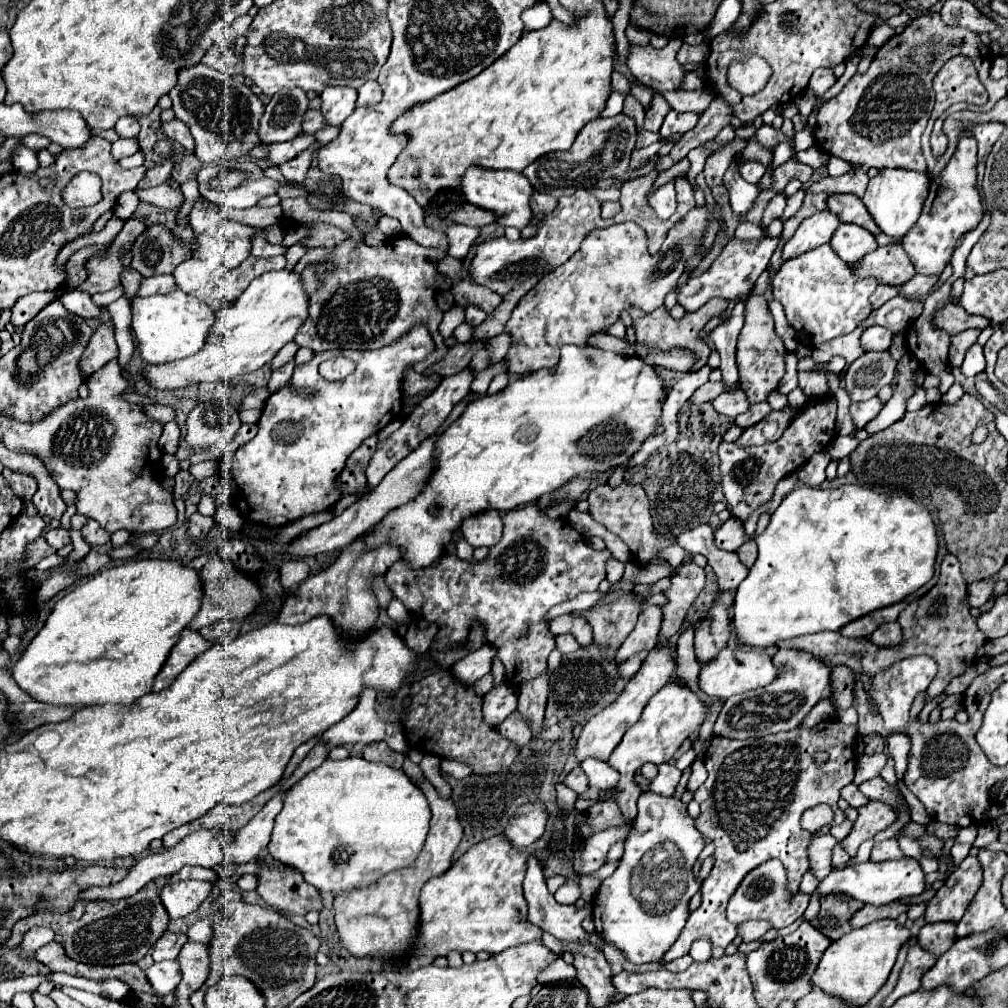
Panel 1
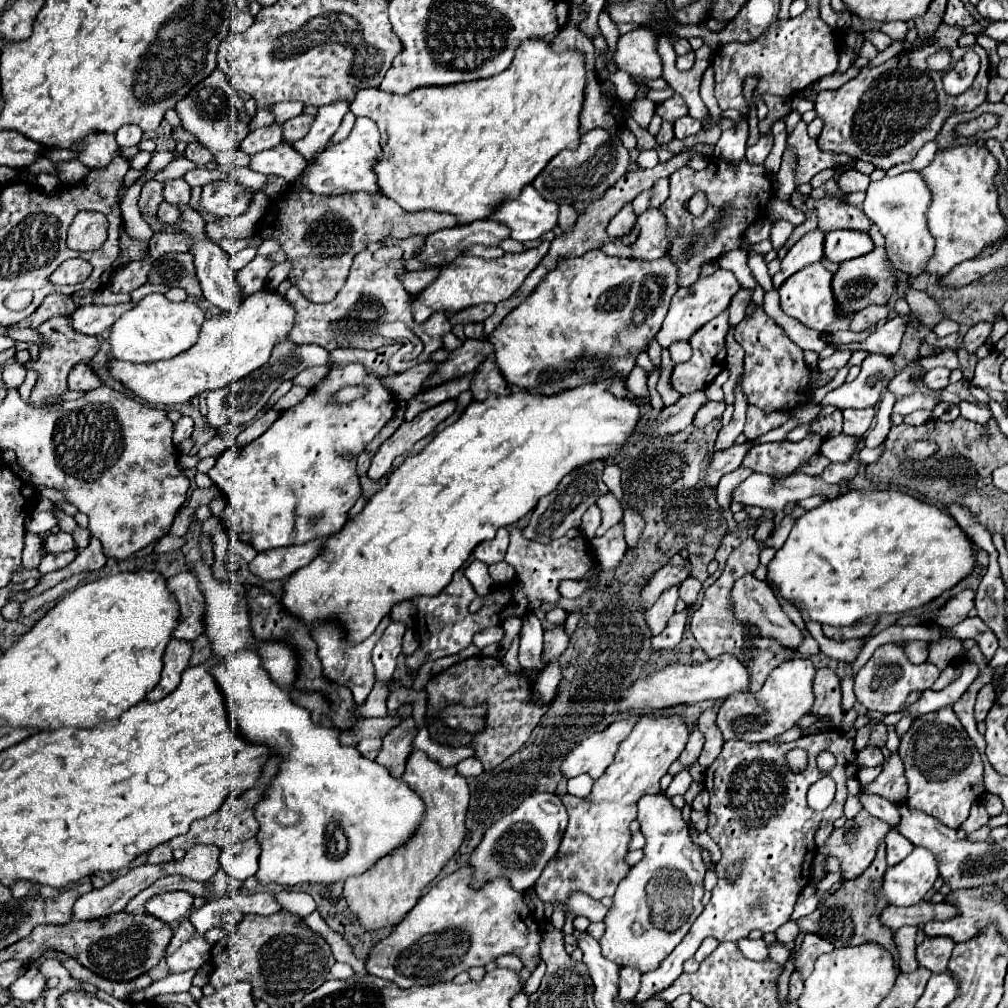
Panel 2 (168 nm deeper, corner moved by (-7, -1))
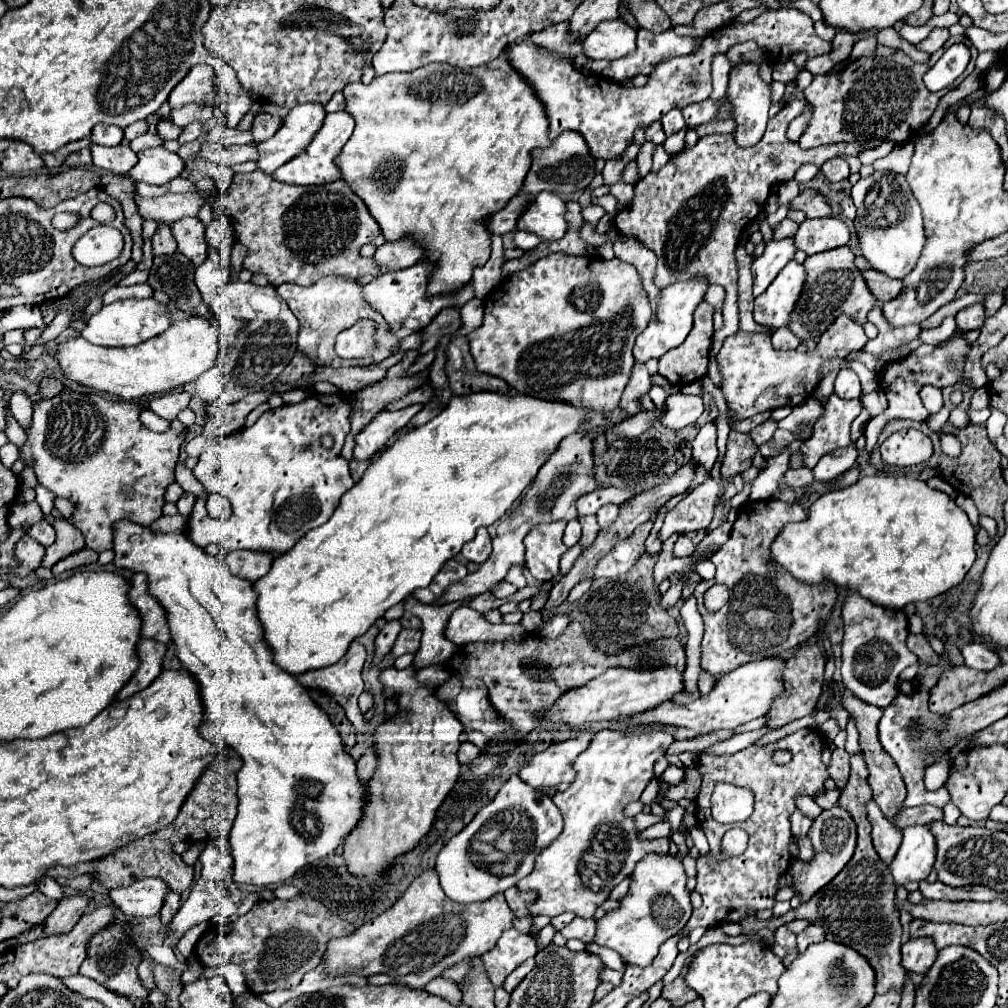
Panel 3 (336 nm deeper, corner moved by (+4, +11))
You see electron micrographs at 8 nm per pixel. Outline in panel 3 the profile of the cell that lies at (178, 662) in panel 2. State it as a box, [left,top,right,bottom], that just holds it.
[115,639,167,699]

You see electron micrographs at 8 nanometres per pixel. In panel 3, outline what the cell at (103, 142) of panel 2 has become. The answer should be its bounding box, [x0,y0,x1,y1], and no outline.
[89,143,137,175]

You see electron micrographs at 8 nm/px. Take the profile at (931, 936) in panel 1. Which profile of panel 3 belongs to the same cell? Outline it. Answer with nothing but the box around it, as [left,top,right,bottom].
[901,937,937,975]

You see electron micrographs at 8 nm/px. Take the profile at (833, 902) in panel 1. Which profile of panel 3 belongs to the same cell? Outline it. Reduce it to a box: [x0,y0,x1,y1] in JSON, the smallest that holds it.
[777,753,905,993]

